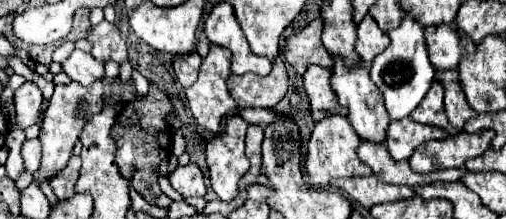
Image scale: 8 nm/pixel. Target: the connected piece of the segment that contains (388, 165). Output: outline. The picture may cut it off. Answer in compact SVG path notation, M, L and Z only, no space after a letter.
M361 141L357 149L359 159L373 169L373 173L387 183L397 185L429 185L435 181L459 181L465 175L465 169L439 169L435 173L415 173L409 167L409 161L395 161L387 149L385 143L369 143Z

